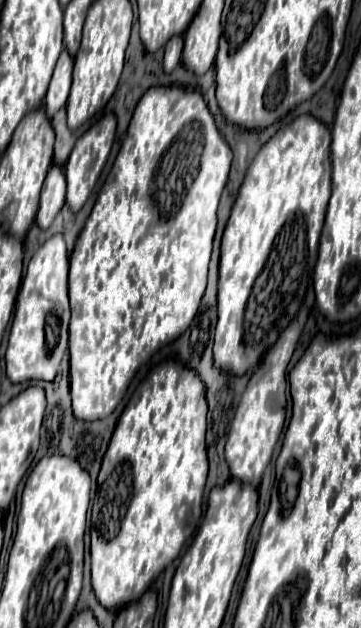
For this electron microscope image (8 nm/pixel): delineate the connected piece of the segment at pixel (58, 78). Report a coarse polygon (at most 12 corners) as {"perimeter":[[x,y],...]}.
{"perimeter":[[62,50],[46,92],[46,114],[66,104],[72,56]]}

